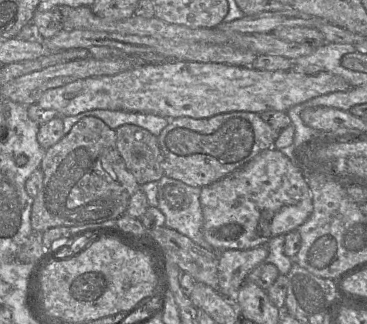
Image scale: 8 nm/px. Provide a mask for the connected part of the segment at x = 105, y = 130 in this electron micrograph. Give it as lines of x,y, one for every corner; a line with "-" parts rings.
88,116
78,121
55,145
46,150
41,162
43,185
33,200
31,226
33,230
45,232
59,227
99,227
108,220
117,220
126,213
132,195
140,188
128,170
116,146
116,131
101,119

